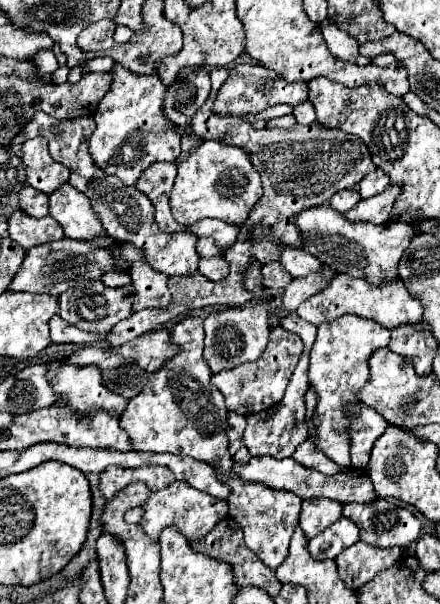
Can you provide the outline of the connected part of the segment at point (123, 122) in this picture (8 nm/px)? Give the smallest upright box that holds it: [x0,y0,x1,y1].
[90,64,180,186]

